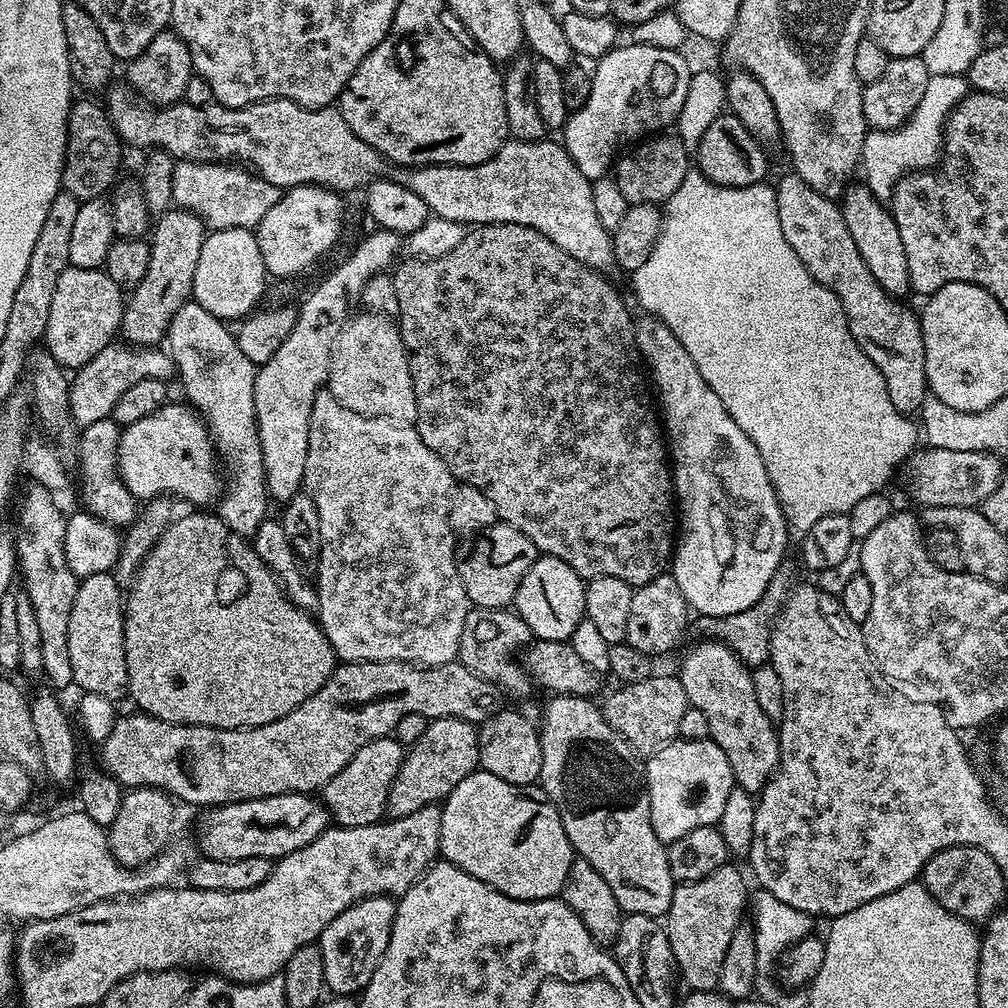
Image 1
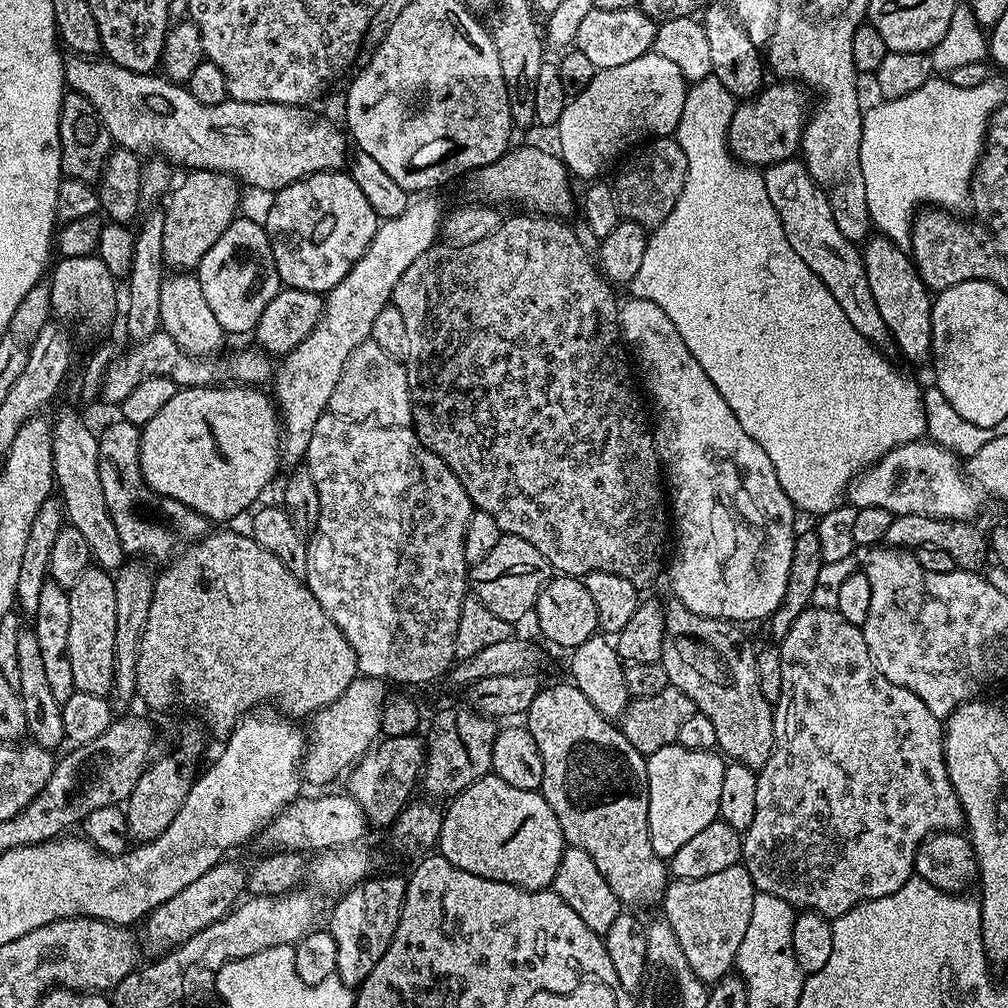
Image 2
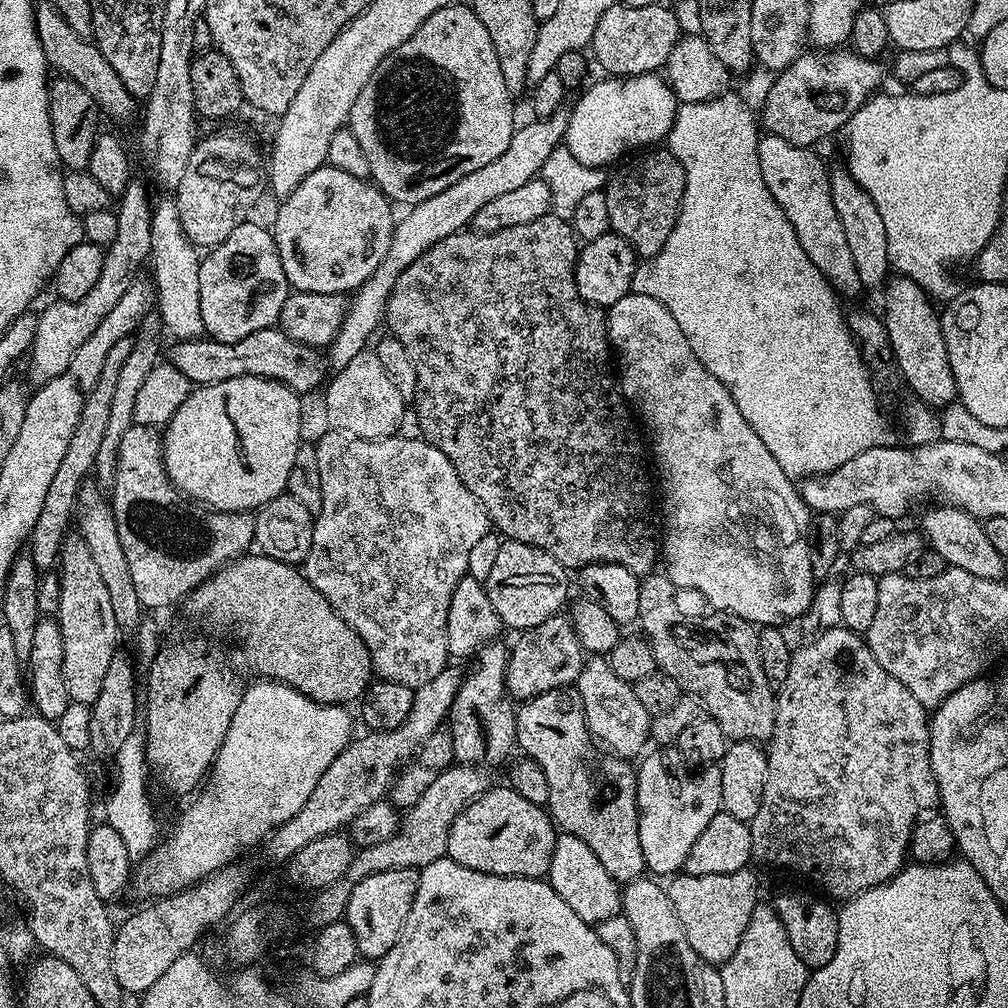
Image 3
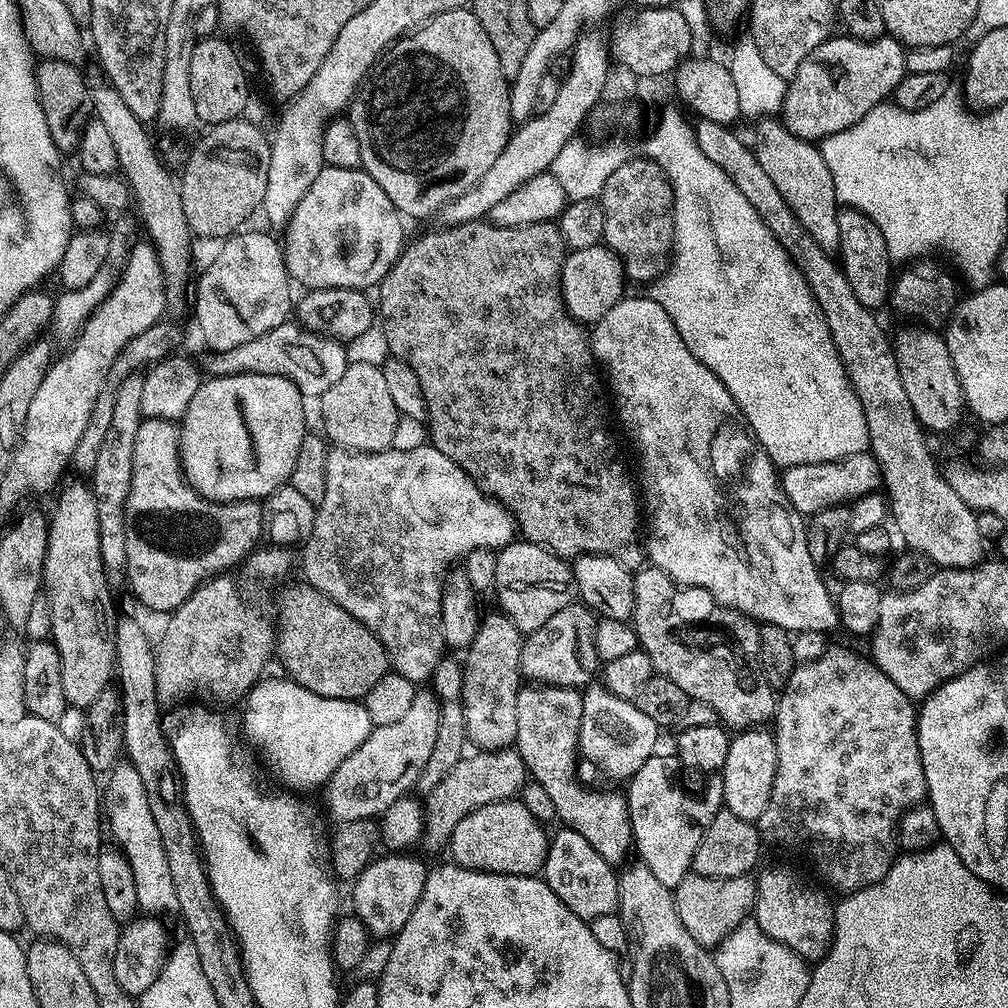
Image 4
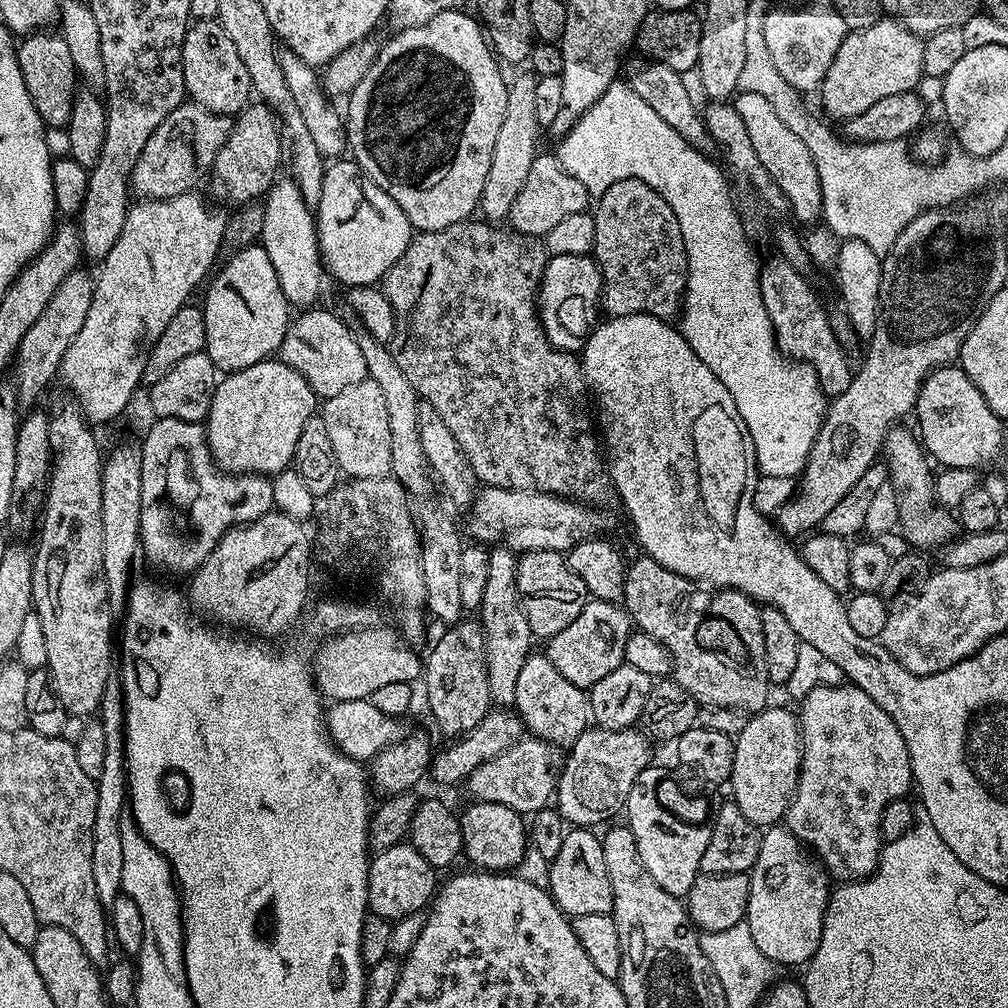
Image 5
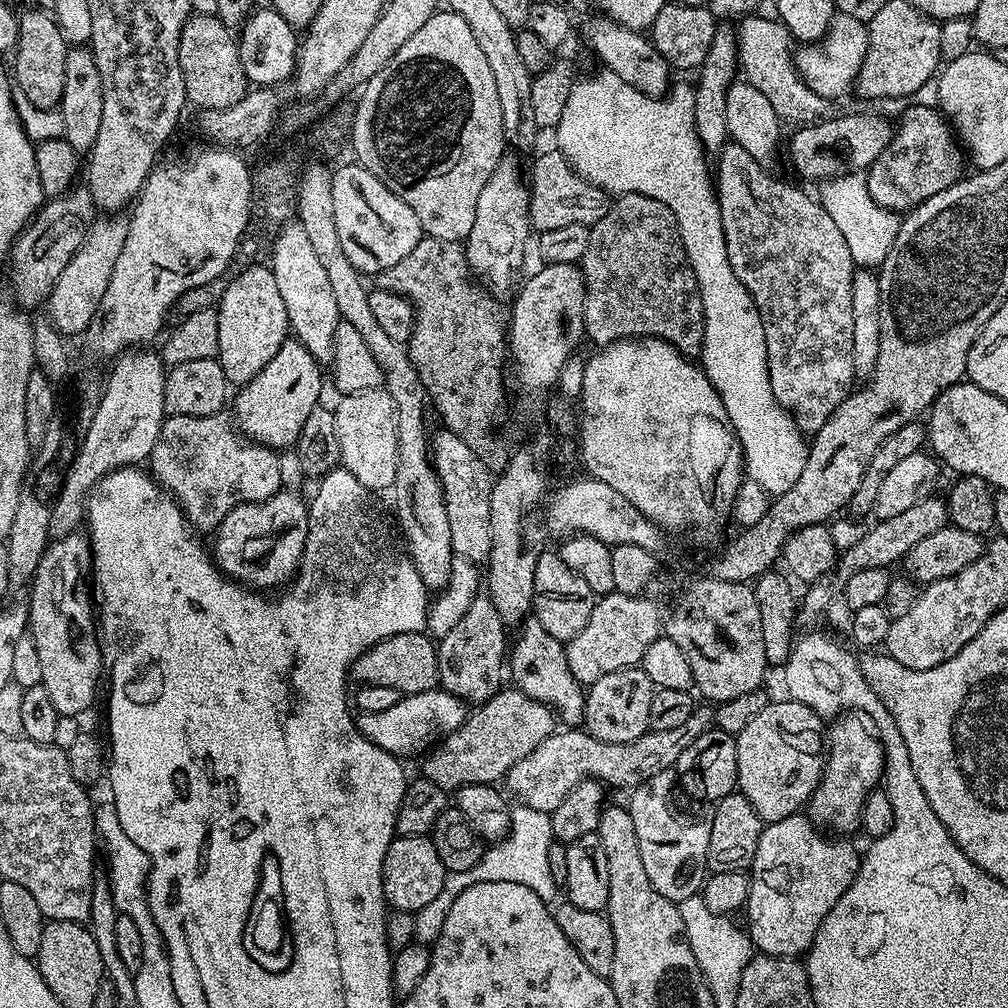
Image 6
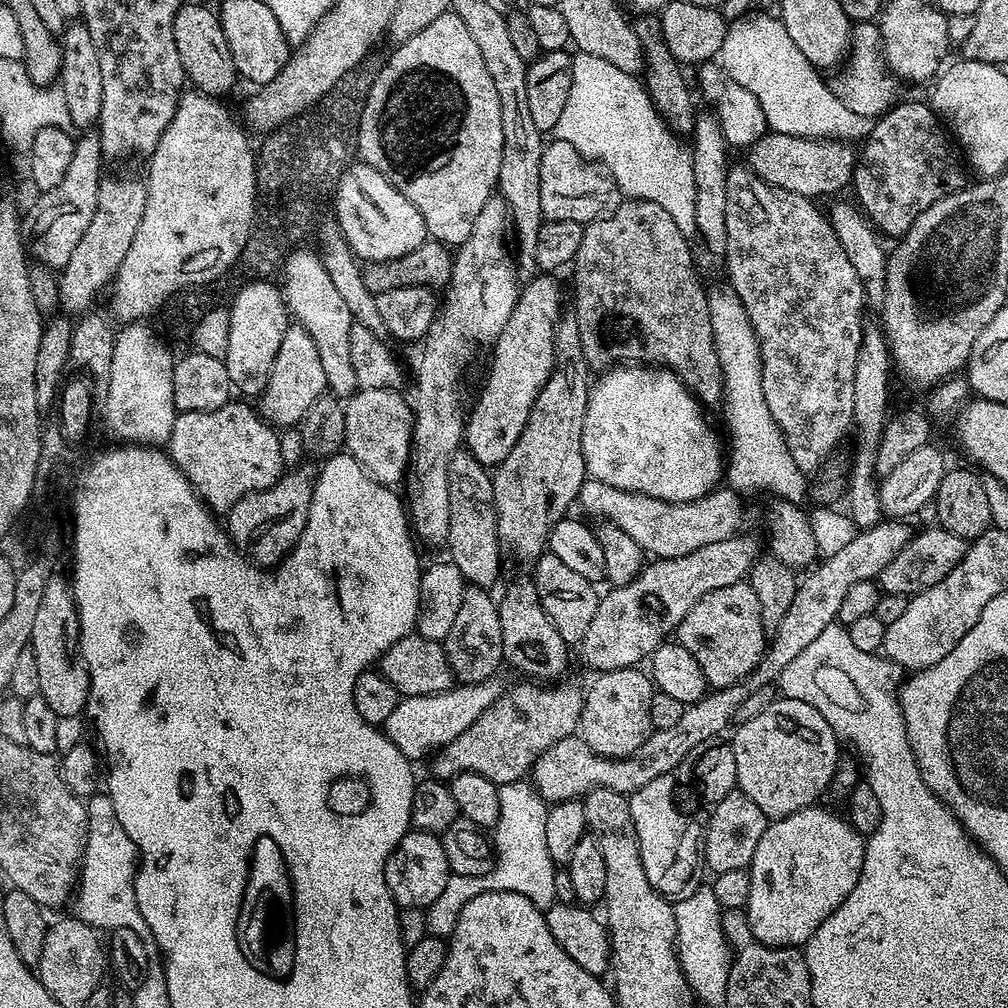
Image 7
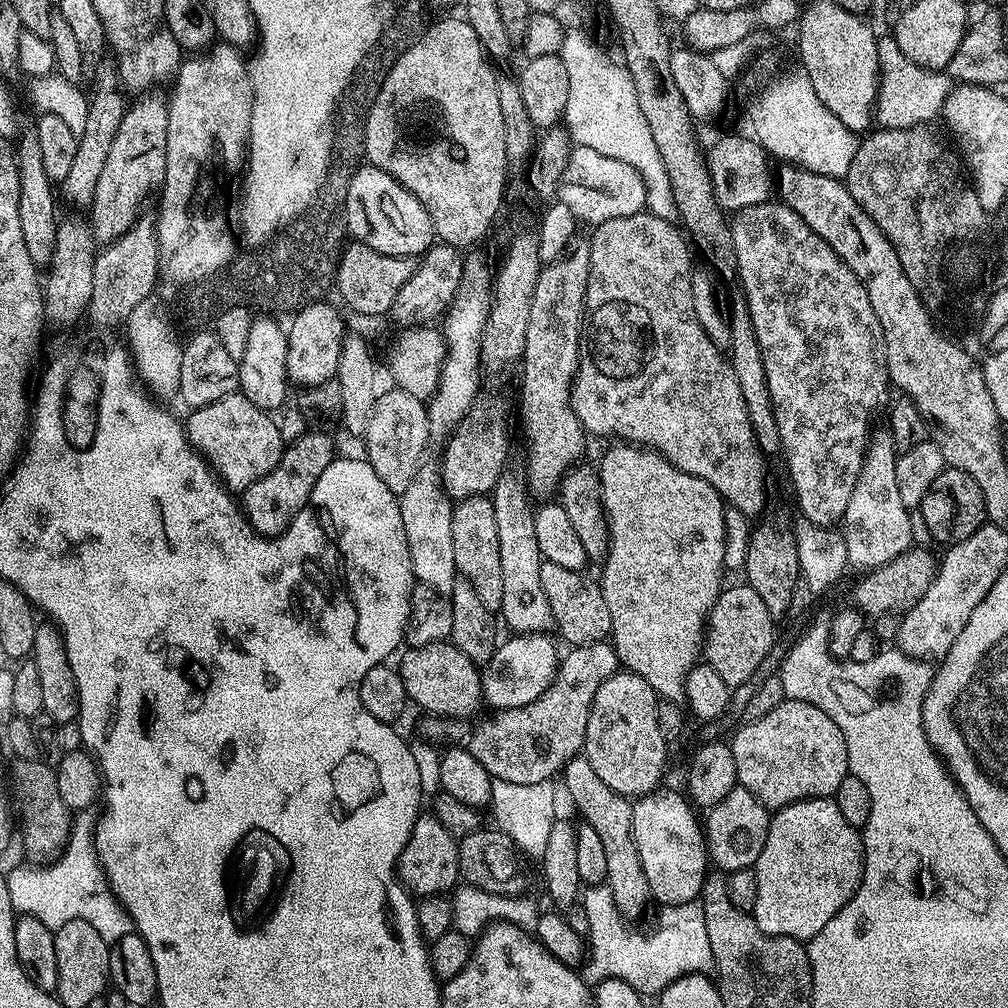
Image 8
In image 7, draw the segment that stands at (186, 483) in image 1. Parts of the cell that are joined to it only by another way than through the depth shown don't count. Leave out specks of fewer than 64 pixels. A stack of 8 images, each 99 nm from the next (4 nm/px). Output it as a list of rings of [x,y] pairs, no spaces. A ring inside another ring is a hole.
[[[289,323],[286,334],[282,338],[282,346],[276,355],[274,366],[268,372],[268,381],[263,392],[258,397],[258,411],[273,426],[296,426],[300,419],[310,410],[310,406],[326,392],[326,374],[322,374],[322,358],[318,356],[318,346],[314,344],[314,338],[301,324]]]

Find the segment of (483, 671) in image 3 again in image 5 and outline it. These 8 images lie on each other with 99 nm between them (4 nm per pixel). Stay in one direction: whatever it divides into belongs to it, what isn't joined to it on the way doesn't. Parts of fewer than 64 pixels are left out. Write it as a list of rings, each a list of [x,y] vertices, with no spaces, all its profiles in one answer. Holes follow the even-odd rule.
[[[496,546],[489,551],[490,570],[486,573],[486,590],[482,593],[478,609],[478,623],[484,629],[484,661],[490,694],[492,703],[496,706],[515,705],[514,689],[518,686],[522,662],[526,662],[526,658],[534,651],[530,622],[526,622],[526,614],[520,605],[520,591],[516,589],[517,559],[517,553],[507,546]]]

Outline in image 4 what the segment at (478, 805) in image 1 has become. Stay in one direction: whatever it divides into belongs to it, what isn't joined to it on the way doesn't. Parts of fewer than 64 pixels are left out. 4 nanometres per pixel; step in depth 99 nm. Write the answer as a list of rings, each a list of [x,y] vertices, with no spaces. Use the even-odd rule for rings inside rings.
[[[513,798],[494,802],[466,814],[458,826],[454,826],[454,834],[450,841],[451,859],[461,868],[472,868],[475,872],[493,872],[503,876],[535,876],[544,867],[544,859],[548,856],[549,833],[545,827],[537,823],[519,799]]]

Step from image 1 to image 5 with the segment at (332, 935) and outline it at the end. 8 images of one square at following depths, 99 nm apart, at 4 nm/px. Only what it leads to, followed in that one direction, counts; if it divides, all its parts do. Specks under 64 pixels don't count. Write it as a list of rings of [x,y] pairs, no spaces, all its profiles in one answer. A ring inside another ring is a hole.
[[[401,842],[375,853],[368,866],[368,907],[371,915],[381,916],[389,922],[395,922],[415,912],[424,912],[431,905],[438,891],[436,876],[438,876],[437,869],[432,868],[430,862],[422,858],[422,854],[418,854],[418,850],[411,842]]]

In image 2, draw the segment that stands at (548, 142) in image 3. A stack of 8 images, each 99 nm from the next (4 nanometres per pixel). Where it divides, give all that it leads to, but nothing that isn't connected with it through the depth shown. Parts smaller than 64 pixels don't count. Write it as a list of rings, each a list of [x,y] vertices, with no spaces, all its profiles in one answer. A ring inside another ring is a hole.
[[[416,198],[409,203],[400,216],[395,216],[389,220],[380,220],[376,225],[376,233],[362,258],[354,262],[350,274],[338,282],[324,296],[324,309],[322,318],[318,318],[318,326],[294,350],[290,350],[287,356],[279,361],[278,367],[274,372],[274,403],[280,413],[282,425],[282,435],[280,437],[280,458],[285,465],[296,466],[301,463],[308,455],[310,438],[314,434],[314,426],[318,423],[318,418],[328,411],[330,394],[334,394],[334,386],[338,386],[338,378],[342,378],[342,370],[350,358],[350,354],[360,344],[365,344],[372,335],[374,318],[378,318],[379,311],[392,302],[394,286],[398,286],[398,278],[406,274],[406,269],[414,263],[414,258],[422,254],[427,248],[433,247],[440,236],[440,221],[444,218],[445,209],[440,208],[436,200],[432,198]]]

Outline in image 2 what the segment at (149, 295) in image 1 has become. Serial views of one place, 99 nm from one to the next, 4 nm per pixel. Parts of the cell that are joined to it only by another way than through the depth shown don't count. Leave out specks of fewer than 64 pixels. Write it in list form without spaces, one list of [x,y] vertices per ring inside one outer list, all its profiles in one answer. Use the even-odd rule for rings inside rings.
[[[192,170],[185,176],[188,177],[167,193],[168,205],[162,208],[162,254],[165,265],[172,270],[199,269],[206,250],[210,250],[210,246],[222,238],[222,230],[226,230],[226,226],[237,219],[236,207],[240,204],[242,191],[236,177],[226,172]]]

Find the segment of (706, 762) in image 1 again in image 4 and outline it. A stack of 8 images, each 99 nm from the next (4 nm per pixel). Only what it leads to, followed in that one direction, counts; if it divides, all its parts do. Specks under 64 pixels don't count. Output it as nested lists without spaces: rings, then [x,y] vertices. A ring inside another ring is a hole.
[[[654,754],[642,762],[640,769],[627,781],[626,799],[634,848],[637,853],[640,851],[639,859],[654,873],[654,878],[662,882],[662,886],[675,890],[682,878],[692,871],[694,850],[698,850],[706,826],[714,822],[714,814],[724,807],[724,778],[720,774],[709,775],[708,789],[701,800],[687,796],[676,785],[678,761],[675,755],[660,755]]]

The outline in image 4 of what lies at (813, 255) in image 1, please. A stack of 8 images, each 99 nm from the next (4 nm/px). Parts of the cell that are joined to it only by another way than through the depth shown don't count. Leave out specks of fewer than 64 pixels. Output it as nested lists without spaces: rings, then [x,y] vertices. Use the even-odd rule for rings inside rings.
[[[760,118],[756,124],[756,144],[754,151],[762,170],[778,186],[778,194],[786,198],[786,206],[794,210],[794,218],[810,230],[810,238],[818,242],[825,250],[840,247],[838,230],[838,201],[834,190],[834,178],[830,178],[830,169],[822,158],[819,147],[811,140],[798,138],[780,118]]]

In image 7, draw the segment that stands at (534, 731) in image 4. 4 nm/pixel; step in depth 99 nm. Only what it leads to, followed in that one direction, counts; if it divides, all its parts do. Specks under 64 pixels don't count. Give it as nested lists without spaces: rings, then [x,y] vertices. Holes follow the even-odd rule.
[[[528,575],[510,581],[504,597],[499,597],[498,603],[504,631],[502,646],[507,667],[517,668],[524,675],[521,677],[532,682],[559,681],[563,677],[560,675],[568,668],[570,645],[562,638],[562,634],[558,634],[558,630],[554,630],[554,622],[546,618],[546,610],[542,610],[542,602],[538,602],[535,579]]]

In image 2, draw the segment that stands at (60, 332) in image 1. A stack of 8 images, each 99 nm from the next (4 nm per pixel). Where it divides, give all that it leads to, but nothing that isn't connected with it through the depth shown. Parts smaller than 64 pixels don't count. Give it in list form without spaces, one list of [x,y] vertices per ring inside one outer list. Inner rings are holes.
[[[95,254],[86,257],[63,257],[57,261],[50,272],[52,315],[57,321],[68,326],[81,324],[88,332],[100,332],[115,316],[117,319],[116,284],[118,280],[110,274],[110,270],[106,270],[106,262],[102,262]]]

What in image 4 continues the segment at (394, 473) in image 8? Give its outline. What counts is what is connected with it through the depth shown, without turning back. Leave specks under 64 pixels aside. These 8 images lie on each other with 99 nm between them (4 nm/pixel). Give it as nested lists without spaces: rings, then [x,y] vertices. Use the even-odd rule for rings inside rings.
[[[364,360],[349,363],[346,374],[342,374],[326,394],[318,397],[318,404],[324,419],[323,431],[333,445],[349,452],[387,452],[393,447],[398,413],[394,398],[390,398],[386,387],[386,374],[379,363],[367,364]]]

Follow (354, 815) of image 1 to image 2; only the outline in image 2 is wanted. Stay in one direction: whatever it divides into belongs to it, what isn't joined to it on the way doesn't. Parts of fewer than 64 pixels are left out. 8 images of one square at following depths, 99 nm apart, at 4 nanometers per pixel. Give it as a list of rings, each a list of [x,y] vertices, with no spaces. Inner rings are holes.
[[[419,735],[389,736],[368,749],[354,767],[347,773],[347,795],[358,802],[364,809],[369,825],[387,829],[400,817],[400,812],[407,808],[413,799],[412,791],[418,788],[424,770],[426,744]]]

